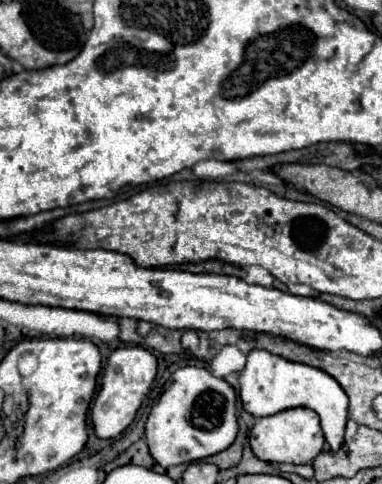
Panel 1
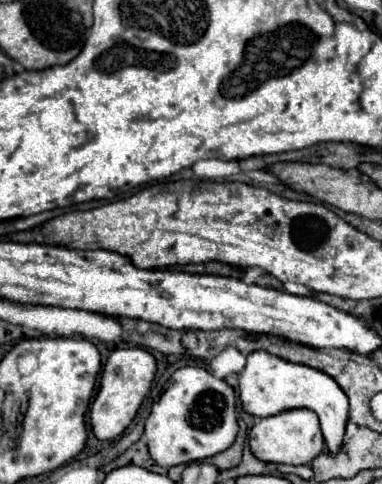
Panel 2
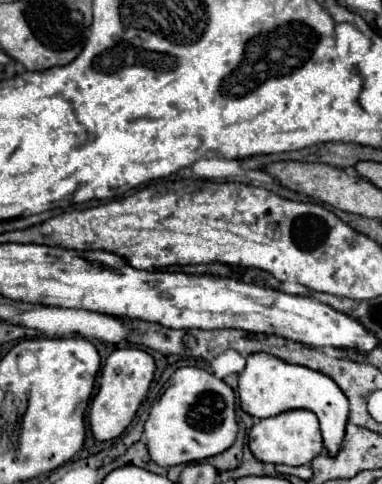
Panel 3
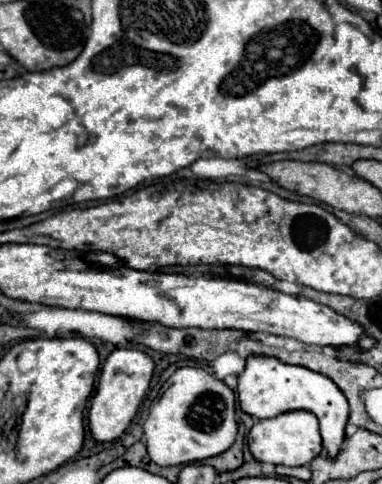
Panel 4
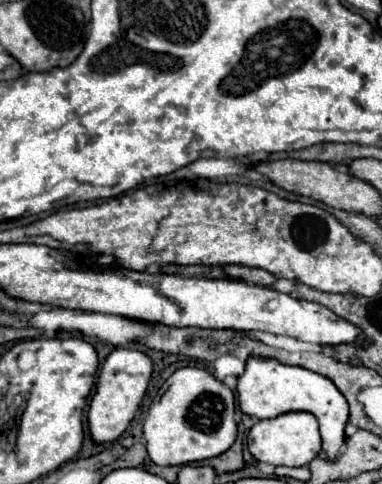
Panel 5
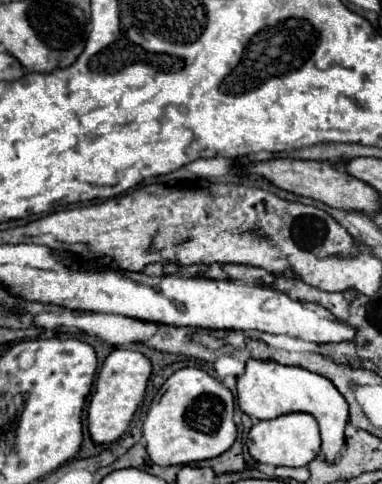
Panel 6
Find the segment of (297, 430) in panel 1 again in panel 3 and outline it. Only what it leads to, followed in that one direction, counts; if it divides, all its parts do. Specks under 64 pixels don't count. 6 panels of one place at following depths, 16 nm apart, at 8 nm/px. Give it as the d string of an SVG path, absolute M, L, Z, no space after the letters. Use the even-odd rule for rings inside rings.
M288 410L278 416L258 420L248 434L248 446L260 462L290 464L290 466L310 464L324 450L318 418L310 410Z

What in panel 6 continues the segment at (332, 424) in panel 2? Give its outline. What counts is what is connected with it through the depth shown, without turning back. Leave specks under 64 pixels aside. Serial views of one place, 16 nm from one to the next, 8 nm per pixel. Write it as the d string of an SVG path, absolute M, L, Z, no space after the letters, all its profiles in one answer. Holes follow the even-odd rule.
M250 358L246 362L246 372L238 378L238 404L240 404L240 410L244 414L248 414L250 418L256 418L256 420L272 420L272 418L278 418L282 414L288 414L288 412L308 412L308 414L312 414L318 420L320 436L322 436L322 456L328 462L334 462L338 458L342 446L344 446L344 426L348 422L348 404L346 404L344 396L338 392L338 388L328 378L324 378L320 374L314 374L306 368L282 366L274 360Z

